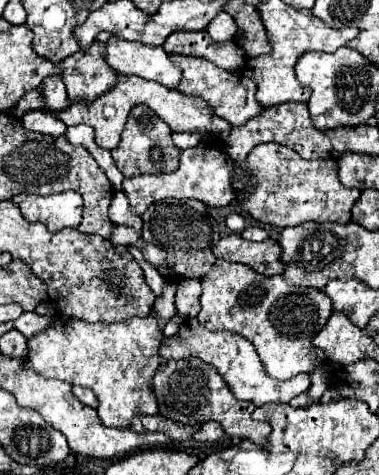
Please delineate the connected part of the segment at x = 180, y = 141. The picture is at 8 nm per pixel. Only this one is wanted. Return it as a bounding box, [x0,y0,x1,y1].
[173,132,199,150]

